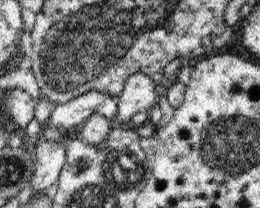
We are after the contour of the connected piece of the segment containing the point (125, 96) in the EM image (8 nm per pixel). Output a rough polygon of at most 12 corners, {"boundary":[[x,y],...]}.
{"boundary":[[150,75],[126,79],[118,96],[115,126],[131,126],[131,118],[158,103]]}

